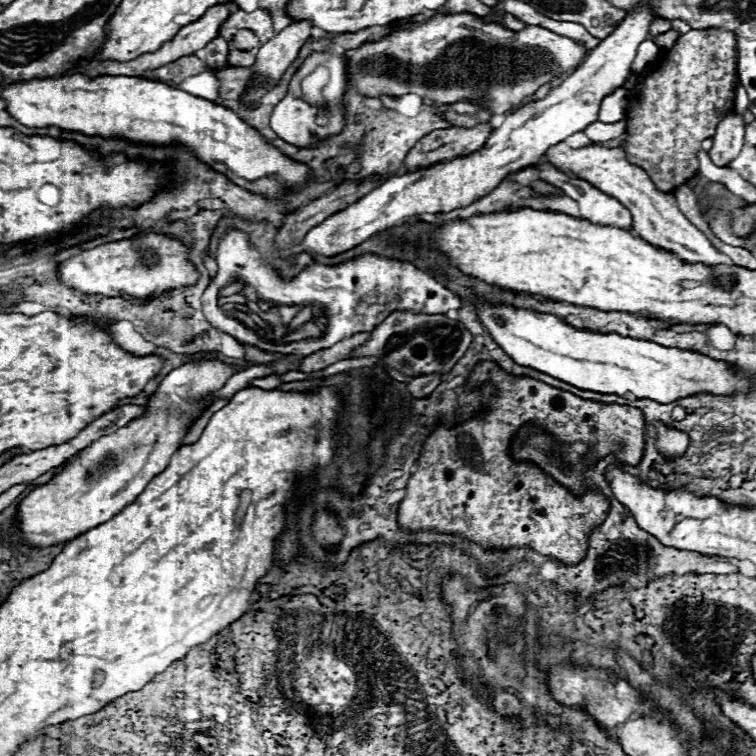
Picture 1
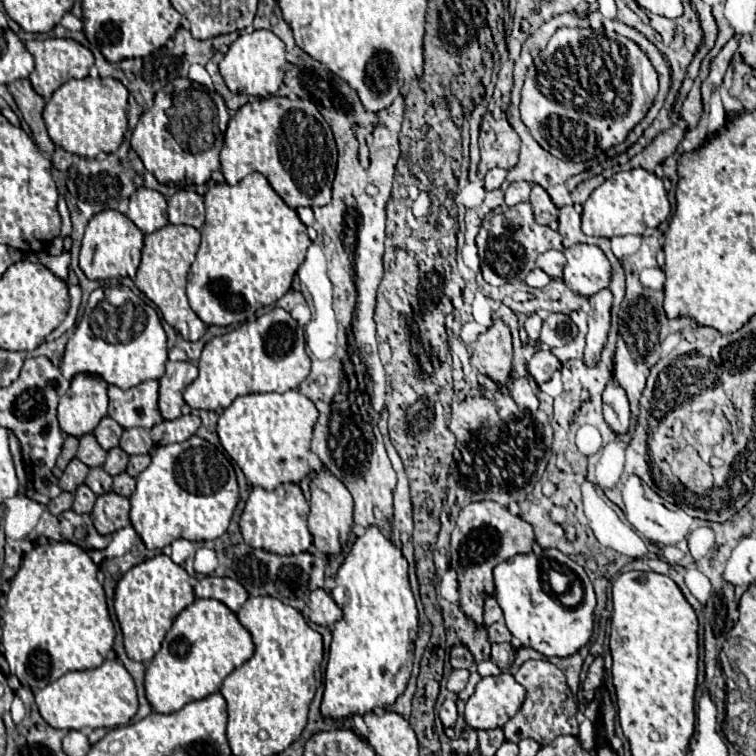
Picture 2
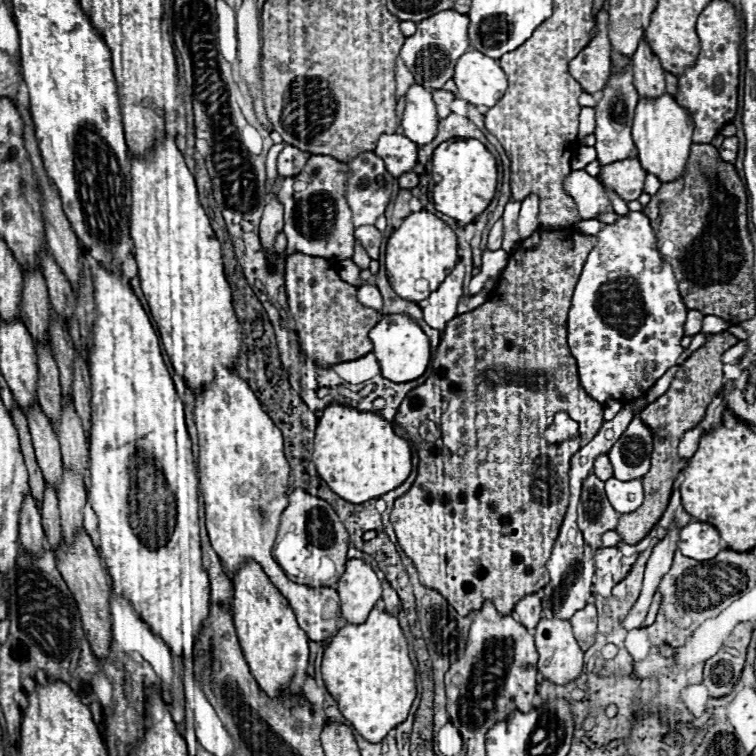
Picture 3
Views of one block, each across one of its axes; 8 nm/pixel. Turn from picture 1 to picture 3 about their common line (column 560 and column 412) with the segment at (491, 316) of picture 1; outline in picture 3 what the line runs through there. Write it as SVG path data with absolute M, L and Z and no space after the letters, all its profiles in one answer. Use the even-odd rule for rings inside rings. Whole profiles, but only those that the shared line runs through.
M384 314L384 318L370 330L374 354L382 368L382 376L390 382L402 384L420 378L430 364L430 342L422 328L404 314Z

